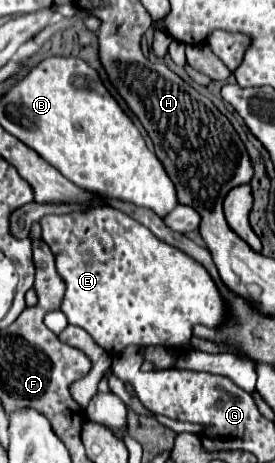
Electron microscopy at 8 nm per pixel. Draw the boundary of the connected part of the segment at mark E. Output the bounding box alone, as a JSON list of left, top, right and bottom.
[40,206,226,356]

